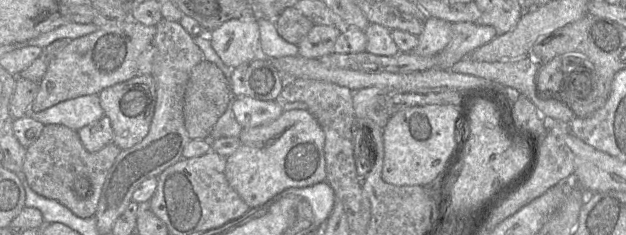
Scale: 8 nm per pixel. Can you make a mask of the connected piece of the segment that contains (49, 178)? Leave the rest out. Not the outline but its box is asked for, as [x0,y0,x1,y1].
[22,124,120,218]

